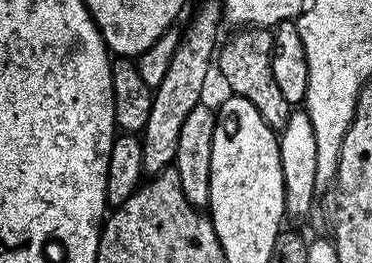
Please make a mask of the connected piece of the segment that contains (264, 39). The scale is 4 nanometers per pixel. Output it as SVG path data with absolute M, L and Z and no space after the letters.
M247 27L234 33L230 40L221 44L216 55L216 71L231 88L233 94L244 97L260 109L260 117L275 132L280 133L288 125L292 105L284 98L284 93L276 86L272 77L272 57L274 56L274 32L265 27Z

